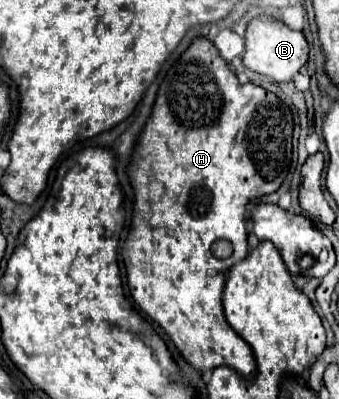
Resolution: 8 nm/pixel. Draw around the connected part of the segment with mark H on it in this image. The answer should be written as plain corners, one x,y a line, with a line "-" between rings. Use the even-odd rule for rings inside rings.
199,36
169,68
159,86
153,112
137,138
127,168
129,184
135,192
133,218
121,252
127,268
129,292
139,308
169,334
183,358
199,372
231,366
245,378
255,376
251,346
227,324
221,294
225,288
225,274
235,262
247,258
247,202
275,192
289,172
291,134
293,114
289,106
257,84
239,84
217,48
207,38
-
217,240
231,242
233,254
229,258
213,256
211,246

